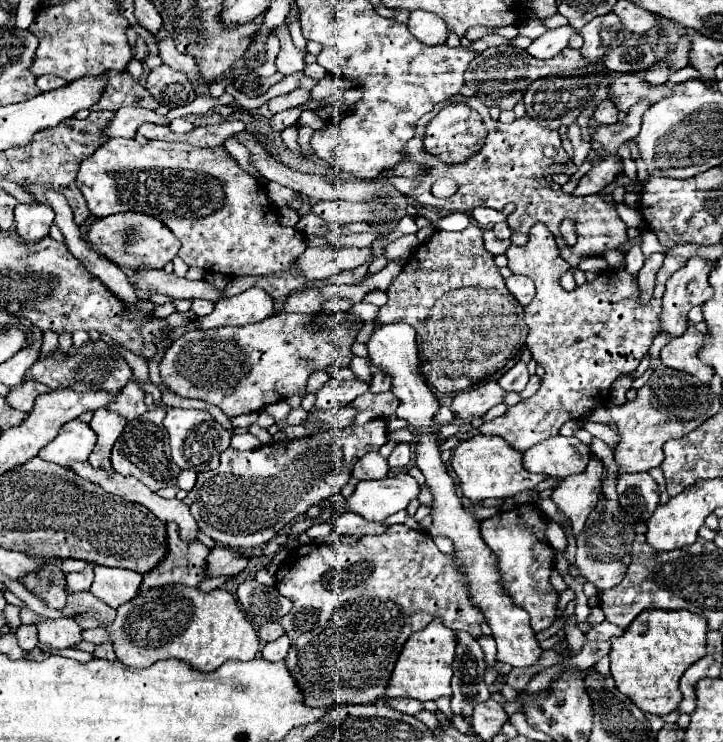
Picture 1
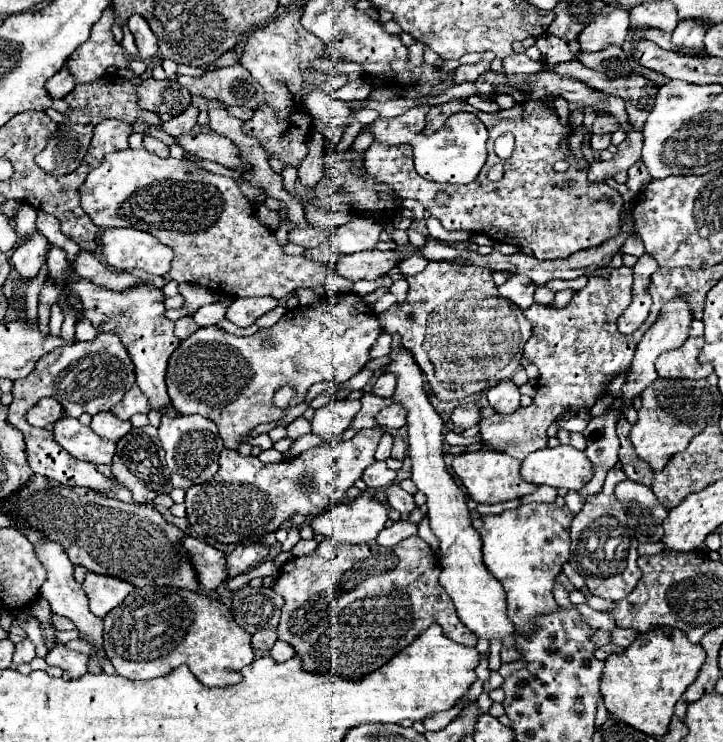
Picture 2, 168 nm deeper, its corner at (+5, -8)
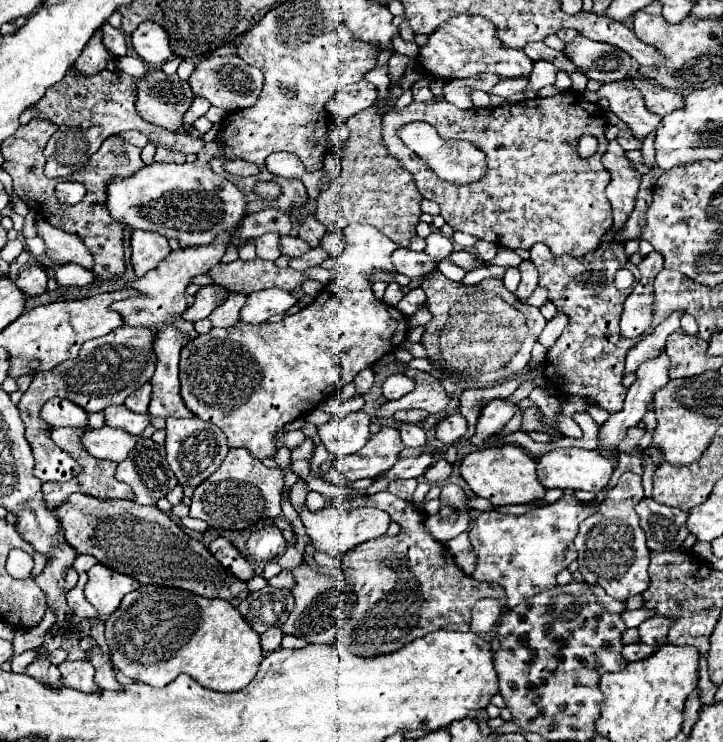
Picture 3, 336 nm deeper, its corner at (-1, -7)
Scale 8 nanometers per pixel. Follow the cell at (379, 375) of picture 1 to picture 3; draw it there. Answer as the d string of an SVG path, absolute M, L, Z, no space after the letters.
M393 373L383 383L383 395L389 401L391 399L399 399L399 397L403 397L405 393L409 393L413 389L415 389L415 379L411 379L405 373Z

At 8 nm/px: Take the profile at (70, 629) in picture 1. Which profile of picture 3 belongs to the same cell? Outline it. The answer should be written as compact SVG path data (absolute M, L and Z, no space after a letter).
M81 659L81 661L63 661L59 665L61 671L61 683L67 687L75 687L79 691L85 693L93 693L97 691L95 685L95 669L91 667L89 659Z

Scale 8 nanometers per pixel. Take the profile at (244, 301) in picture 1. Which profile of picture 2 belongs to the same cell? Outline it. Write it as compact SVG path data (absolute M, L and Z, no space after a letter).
M235 298L235 302L227 310L227 320L231 320L237 326L251 326L255 320L269 310L277 308L279 300L277 298Z

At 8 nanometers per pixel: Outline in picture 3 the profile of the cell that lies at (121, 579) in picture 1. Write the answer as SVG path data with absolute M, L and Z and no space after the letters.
M99 563L93 565L87 571L87 575L89 575L89 581L85 585L85 597L101 617L109 617L119 607L121 599L127 593L141 587L139 581L135 581L133 577L101 567Z

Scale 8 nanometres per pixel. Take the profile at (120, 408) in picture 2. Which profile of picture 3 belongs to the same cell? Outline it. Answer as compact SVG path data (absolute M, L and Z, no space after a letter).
M145 383L139 391L135 391L123 405L135 413L147 413L151 401L151 383Z

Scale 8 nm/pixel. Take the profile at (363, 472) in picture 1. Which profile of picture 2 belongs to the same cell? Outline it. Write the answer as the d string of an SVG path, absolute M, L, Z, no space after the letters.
M375 462L373 466L369 466L363 472L363 482L367 484L367 488L377 490L377 488L383 488L383 486L395 482L395 476L397 476L397 472L389 470L385 462Z

